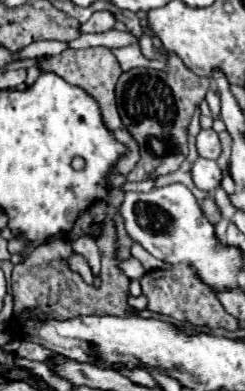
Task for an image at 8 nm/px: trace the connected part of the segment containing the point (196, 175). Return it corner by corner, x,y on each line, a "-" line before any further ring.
197,158
197,162
191,168
193,174
193,182
199,190
207,190
213,192
223,178
223,172
219,168
219,164
215,160
207,160
207,158

